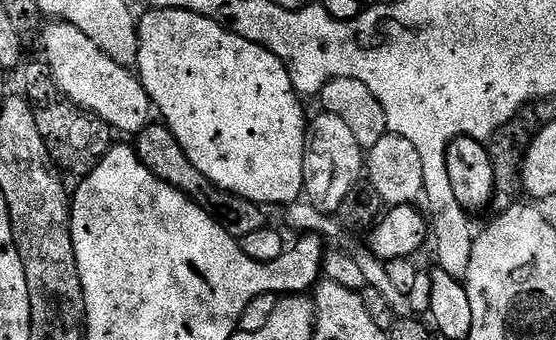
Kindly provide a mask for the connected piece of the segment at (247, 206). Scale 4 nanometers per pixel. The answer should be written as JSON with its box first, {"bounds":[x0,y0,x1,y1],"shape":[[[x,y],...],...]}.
{"bounds":[132,122,268,238],"shape":[[[161,122],[147,124],[141,132],[137,133],[135,140],[138,141],[133,141],[132,147],[138,153],[140,162],[148,166],[148,170],[152,170],[156,178],[168,182],[168,186],[180,190],[194,203],[199,204],[216,223],[224,226],[224,230],[228,230],[228,234],[241,238],[244,234],[252,234],[252,230],[267,227],[268,220],[262,213],[265,211],[259,205],[218,188],[208,178],[204,178],[204,174],[200,174],[200,170],[196,170],[192,162],[188,162],[188,154],[184,154],[180,142],[176,142],[176,138],[165,124]]]}

